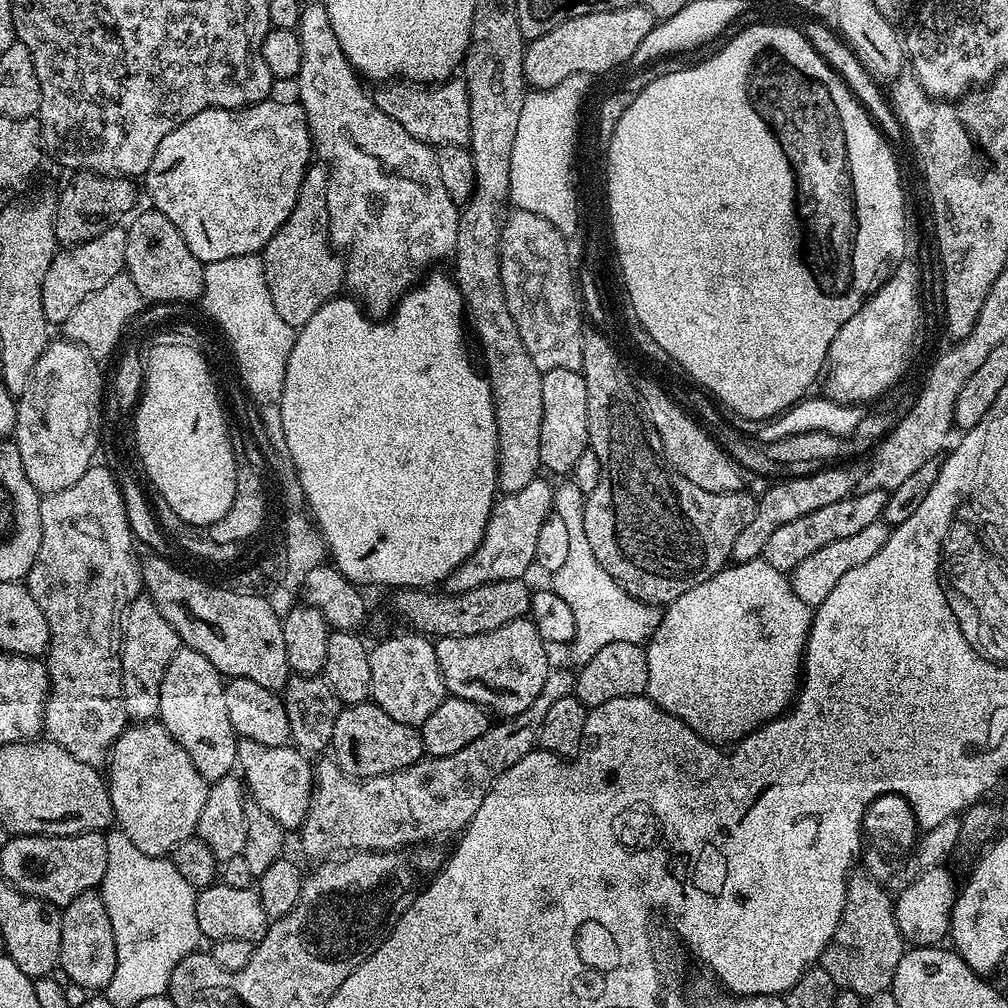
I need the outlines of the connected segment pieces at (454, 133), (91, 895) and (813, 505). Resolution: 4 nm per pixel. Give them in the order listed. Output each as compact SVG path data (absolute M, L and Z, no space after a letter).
M462 78L441 80L431 87L415 82L396 82L391 86L377 88L380 89L373 91L371 97L378 110L382 110L382 114L390 114L390 118L394 118L394 122L398 122L406 134L433 146L467 145L470 138L470 98Z
M96 890L78 894L78 898L62 908L60 967L69 974L71 983L89 990L104 990L114 978L115 962L114 929L104 897Z
M824 466L813 471L816 472L813 476L801 474L769 483L766 494L759 496L756 501L756 513L750 526L746 526L746 530L742 530L734 542L732 560L741 564L761 559L770 534L774 534L778 526L786 526L786 522L794 522L794 518L802 518L802 514L822 510L822 506L831 506L833 502L842 502L847 496L853 495L858 488L858 472L856 476L855 470L848 467L852 466Z

